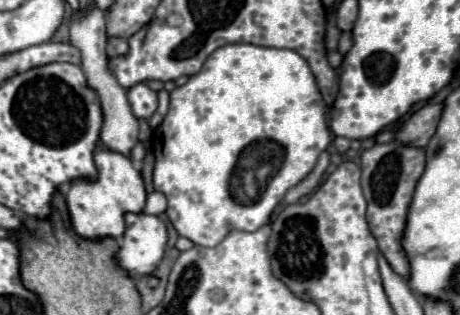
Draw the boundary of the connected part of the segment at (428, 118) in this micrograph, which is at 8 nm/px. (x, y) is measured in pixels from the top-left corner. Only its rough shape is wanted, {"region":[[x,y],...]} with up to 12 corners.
{"region":[[429,103],[407,119],[397,139],[425,147],[435,135],[443,103]]}

